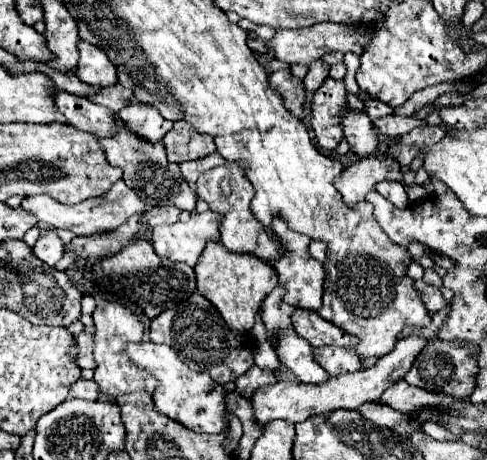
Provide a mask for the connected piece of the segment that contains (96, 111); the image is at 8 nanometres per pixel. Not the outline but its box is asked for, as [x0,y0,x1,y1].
[52,91,118,137]

